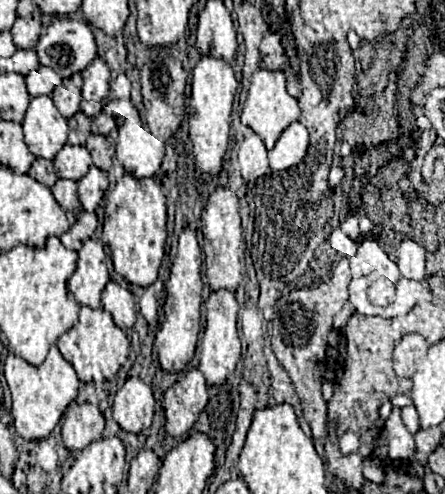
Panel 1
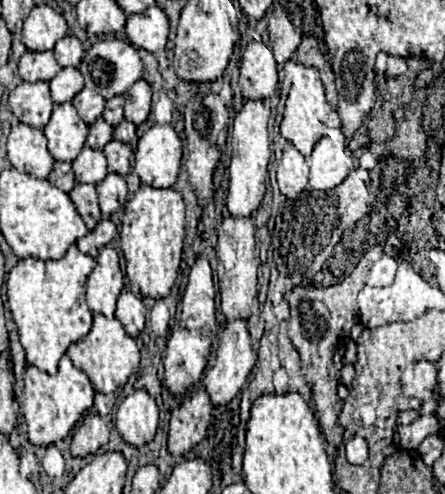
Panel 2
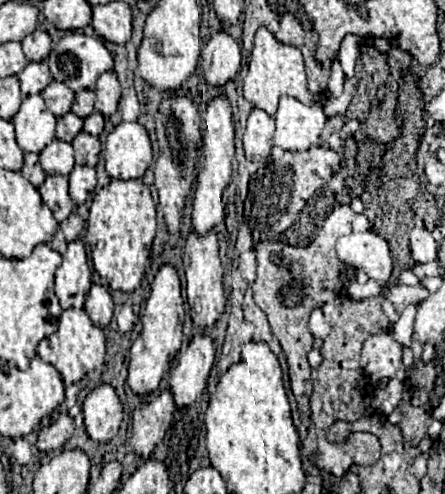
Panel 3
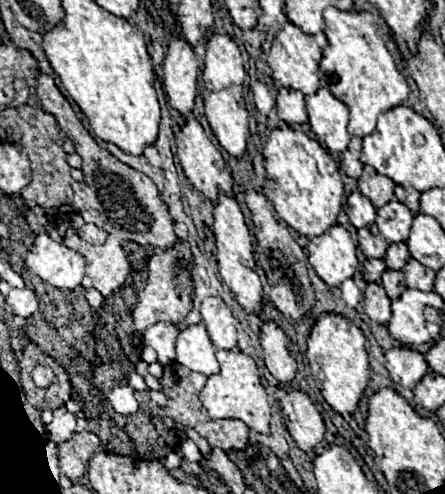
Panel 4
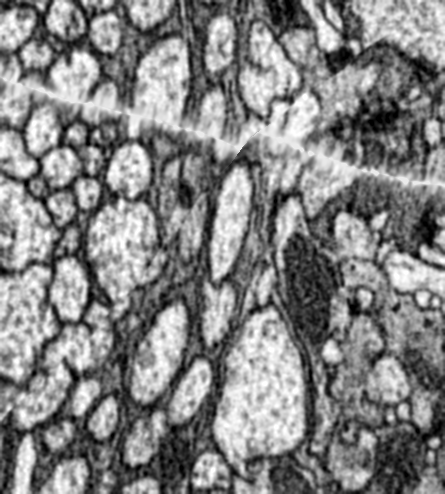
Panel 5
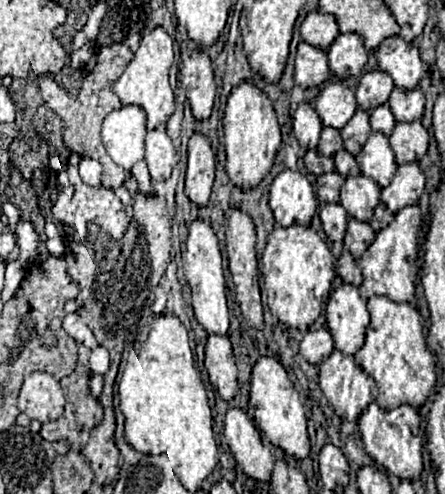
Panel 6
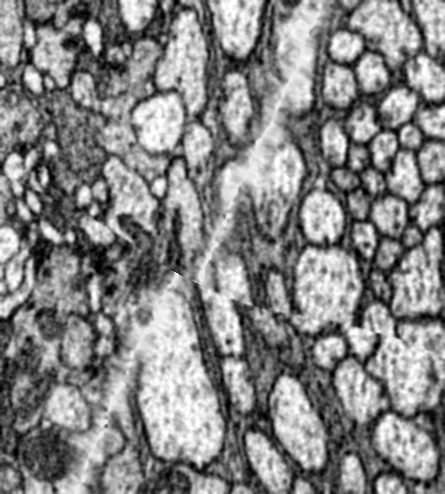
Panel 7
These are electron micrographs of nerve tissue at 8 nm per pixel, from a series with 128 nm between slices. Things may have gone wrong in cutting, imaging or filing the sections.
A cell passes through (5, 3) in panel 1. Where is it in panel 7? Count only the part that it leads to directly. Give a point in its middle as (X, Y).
(427, 76)

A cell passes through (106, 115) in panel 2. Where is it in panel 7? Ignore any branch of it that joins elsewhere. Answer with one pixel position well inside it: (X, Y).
(358, 157)

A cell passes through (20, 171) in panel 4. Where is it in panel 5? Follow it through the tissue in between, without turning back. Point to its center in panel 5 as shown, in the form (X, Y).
(388, 384)

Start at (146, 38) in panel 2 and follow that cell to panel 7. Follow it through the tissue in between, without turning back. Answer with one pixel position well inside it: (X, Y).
(339, 87)

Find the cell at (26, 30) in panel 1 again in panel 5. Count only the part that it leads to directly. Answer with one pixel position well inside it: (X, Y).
(36, 55)

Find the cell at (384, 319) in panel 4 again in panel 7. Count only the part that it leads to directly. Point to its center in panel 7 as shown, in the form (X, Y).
(333, 142)

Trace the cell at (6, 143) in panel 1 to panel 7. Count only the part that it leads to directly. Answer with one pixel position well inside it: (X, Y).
(428, 212)

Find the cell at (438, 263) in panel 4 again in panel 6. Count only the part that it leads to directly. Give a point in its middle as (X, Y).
(376, 161)

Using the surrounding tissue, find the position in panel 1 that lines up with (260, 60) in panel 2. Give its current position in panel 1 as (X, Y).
(218, 43)

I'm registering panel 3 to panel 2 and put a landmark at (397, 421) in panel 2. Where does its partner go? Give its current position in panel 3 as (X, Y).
(364, 388)

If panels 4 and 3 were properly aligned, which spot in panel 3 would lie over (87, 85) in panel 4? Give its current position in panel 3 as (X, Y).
(272, 405)

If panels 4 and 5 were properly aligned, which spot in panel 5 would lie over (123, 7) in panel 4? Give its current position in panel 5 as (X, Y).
(215, 461)

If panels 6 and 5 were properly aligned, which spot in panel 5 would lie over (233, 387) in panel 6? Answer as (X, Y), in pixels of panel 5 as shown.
(199, 353)

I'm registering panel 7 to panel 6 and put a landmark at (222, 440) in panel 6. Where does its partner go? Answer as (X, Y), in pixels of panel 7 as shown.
(235, 440)

